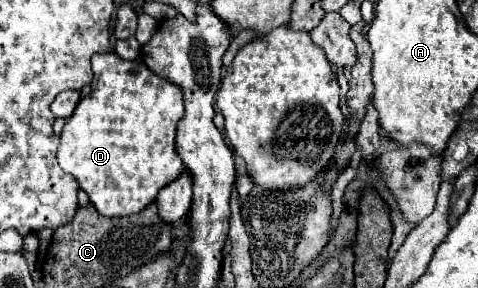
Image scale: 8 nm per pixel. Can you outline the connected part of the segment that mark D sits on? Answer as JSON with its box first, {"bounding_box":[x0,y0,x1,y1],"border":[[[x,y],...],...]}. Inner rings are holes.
{"bounding_box":[57,51,183,217],"border":[[[115,51],[93,55],[91,67],[93,91],[79,101],[73,115],[65,121],[57,161],[67,175],[77,179],[95,209],[105,217],[133,215],[155,201],[159,189],[183,171],[183,161],[175,147],[175,127],[183,117],[183,91],[175,83],[155,75],[145,63],[125,61]]]}

